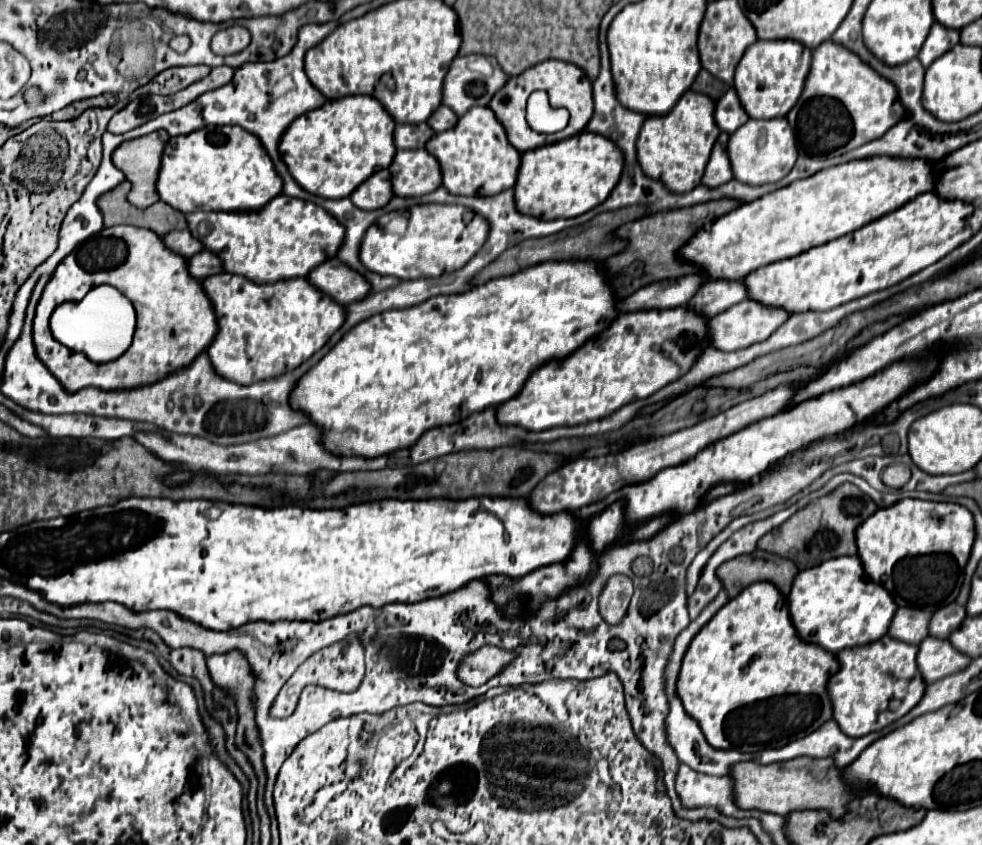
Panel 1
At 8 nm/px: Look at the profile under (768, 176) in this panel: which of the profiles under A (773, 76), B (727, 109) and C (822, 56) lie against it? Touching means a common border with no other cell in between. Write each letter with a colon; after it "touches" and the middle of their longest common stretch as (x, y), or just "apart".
A: touches (767, 118)
B: touches (739, 126)
C: touches (793, 132)

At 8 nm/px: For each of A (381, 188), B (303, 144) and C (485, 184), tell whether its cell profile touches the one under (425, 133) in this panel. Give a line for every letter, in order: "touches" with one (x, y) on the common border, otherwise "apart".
A: apart
B: touches (393, 137)
C: touches (428, 140)

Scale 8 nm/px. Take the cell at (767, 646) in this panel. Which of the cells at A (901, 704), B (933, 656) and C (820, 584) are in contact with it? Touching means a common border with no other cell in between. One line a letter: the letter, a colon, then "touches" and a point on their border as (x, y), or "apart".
A: touches (827, 683)
B: apart
C: touches (797, 632)

